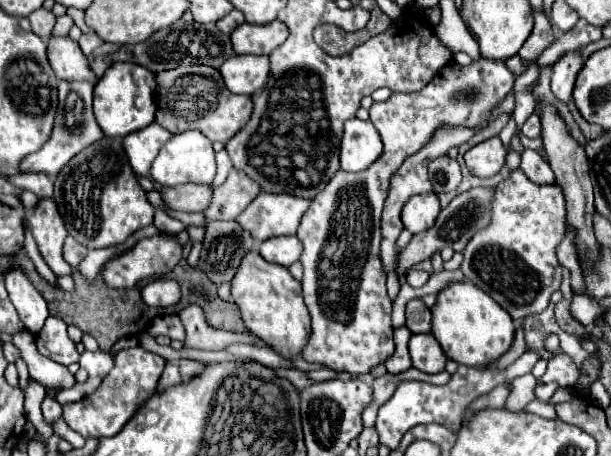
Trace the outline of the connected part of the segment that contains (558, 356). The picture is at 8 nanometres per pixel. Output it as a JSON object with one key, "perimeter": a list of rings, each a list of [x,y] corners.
{"perimeter":[[[558,350],[552,352],[552,358],[548,360],[548,370],[542,376],[542,382],[558,382],[562,388],[572,388],[578,382],[580,371],[566,352]]]}

